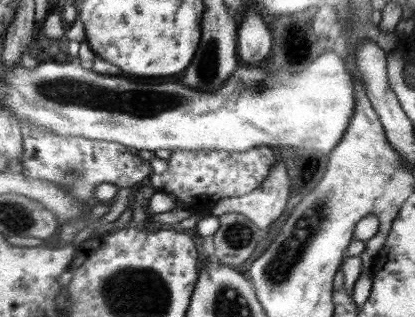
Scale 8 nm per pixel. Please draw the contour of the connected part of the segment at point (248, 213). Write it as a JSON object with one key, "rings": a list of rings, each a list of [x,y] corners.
{"rings":[[[279,151],[275,156],[269,175],[259,187],[244,196],[220,198],[211,209],[211,214],[219,218],[223,213],[240,213],[248,221],[257,223],[259,229],[267,229],[267,225],[279,219],[289,199],[289,177],[285,163],[279,159]]]}

